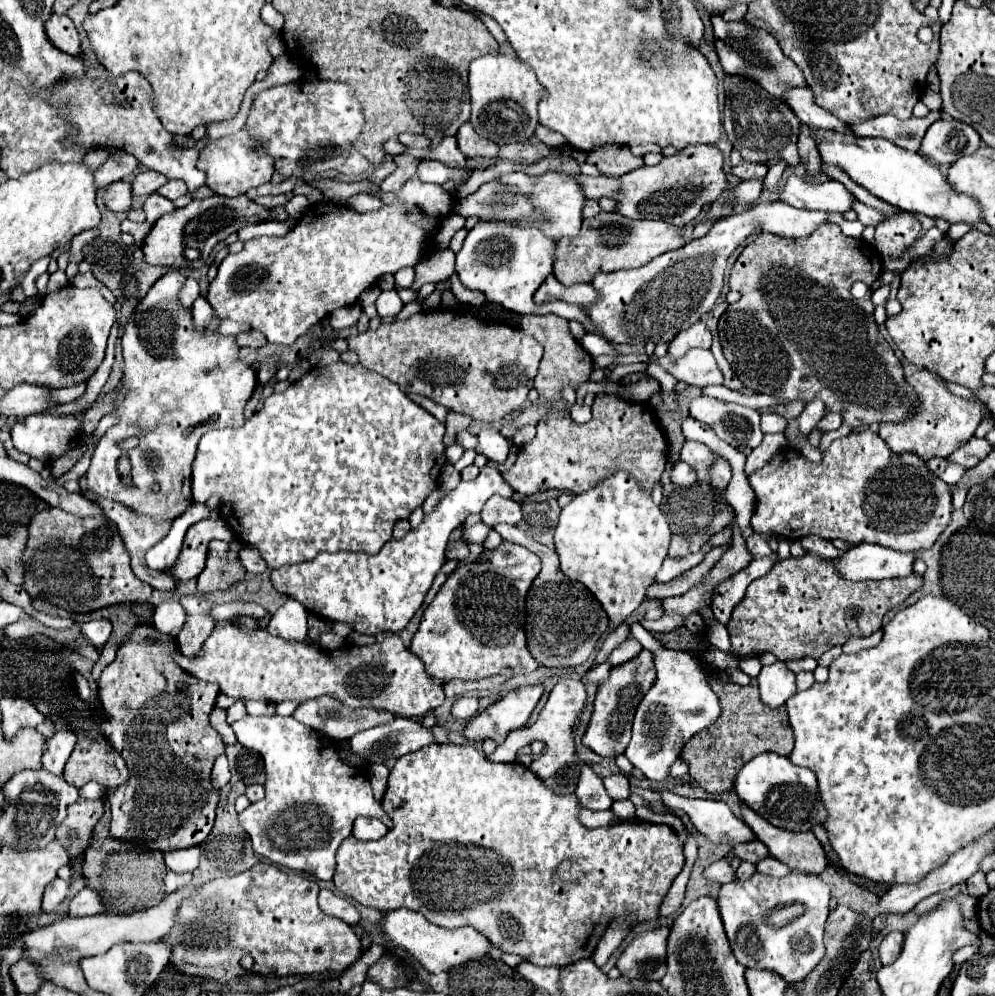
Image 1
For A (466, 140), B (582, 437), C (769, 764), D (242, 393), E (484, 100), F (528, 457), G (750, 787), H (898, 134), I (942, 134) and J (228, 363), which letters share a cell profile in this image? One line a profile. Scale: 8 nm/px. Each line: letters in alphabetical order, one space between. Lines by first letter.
A
B F
C G
D J
E
H
I

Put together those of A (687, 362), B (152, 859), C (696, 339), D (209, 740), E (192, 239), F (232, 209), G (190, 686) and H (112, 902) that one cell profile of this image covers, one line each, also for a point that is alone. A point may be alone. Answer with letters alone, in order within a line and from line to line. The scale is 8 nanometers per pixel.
A
B H
C
D G
E F

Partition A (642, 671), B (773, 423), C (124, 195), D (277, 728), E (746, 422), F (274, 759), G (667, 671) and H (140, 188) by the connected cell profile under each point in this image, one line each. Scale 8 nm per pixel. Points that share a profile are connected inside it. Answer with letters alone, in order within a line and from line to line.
A
B
C
D F
E
G
H

